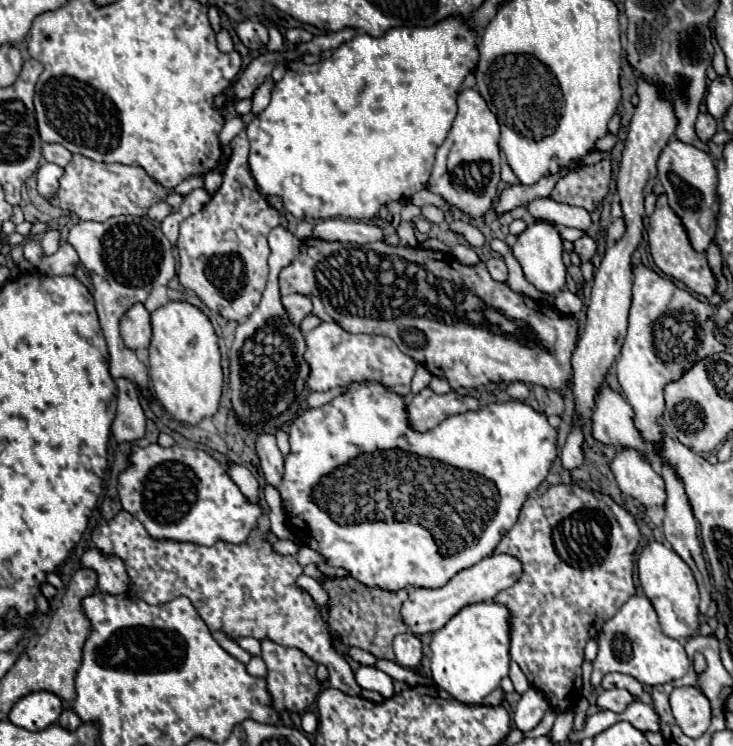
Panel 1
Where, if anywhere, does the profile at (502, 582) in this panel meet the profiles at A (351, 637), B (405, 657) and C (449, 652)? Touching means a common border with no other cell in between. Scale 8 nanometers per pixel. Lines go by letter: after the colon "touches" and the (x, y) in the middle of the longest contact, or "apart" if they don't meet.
A: touches (399, 609)
B: touches (415, 634)
C: touches (458, 612)

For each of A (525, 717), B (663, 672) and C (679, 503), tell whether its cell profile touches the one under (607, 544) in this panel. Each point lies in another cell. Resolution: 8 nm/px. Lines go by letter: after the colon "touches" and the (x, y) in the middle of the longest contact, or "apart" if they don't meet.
A: touches (541, 694)
B: touches (614, 614)
C: apart

